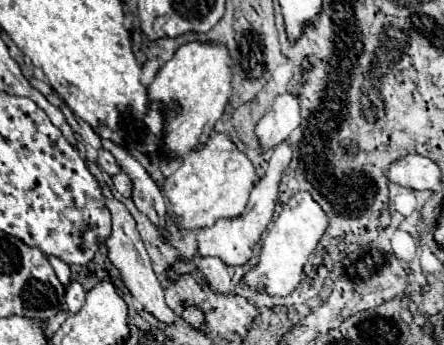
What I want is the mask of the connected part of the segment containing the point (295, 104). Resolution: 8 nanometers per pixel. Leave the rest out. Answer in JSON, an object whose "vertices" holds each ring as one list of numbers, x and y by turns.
{"vertices":[[281,94,275,98,273,108,259,120,255,134,263,148,273,148,275,144,287,140,291,132,299,126,299,98,295,94]]}

